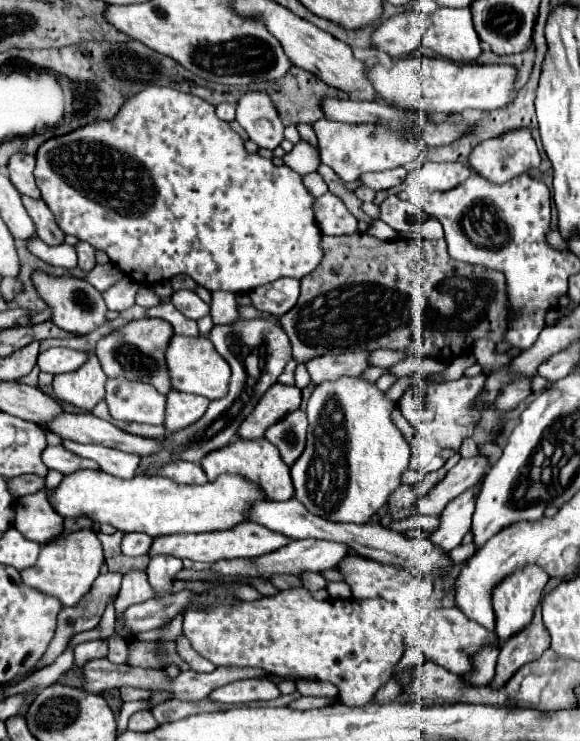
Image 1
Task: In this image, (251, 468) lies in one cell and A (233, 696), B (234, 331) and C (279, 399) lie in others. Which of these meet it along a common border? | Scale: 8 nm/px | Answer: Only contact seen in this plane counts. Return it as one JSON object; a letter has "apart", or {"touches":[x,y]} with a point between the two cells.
{"A":"apart","B":{"touches":[218,448]},"C":{"touches":[249,438]}}

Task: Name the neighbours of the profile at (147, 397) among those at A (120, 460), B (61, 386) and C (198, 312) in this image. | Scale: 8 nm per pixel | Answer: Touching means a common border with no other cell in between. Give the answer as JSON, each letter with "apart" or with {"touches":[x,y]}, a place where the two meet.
{"A":"apart","B":{"touches":[105,389]},"C":"apart"}

